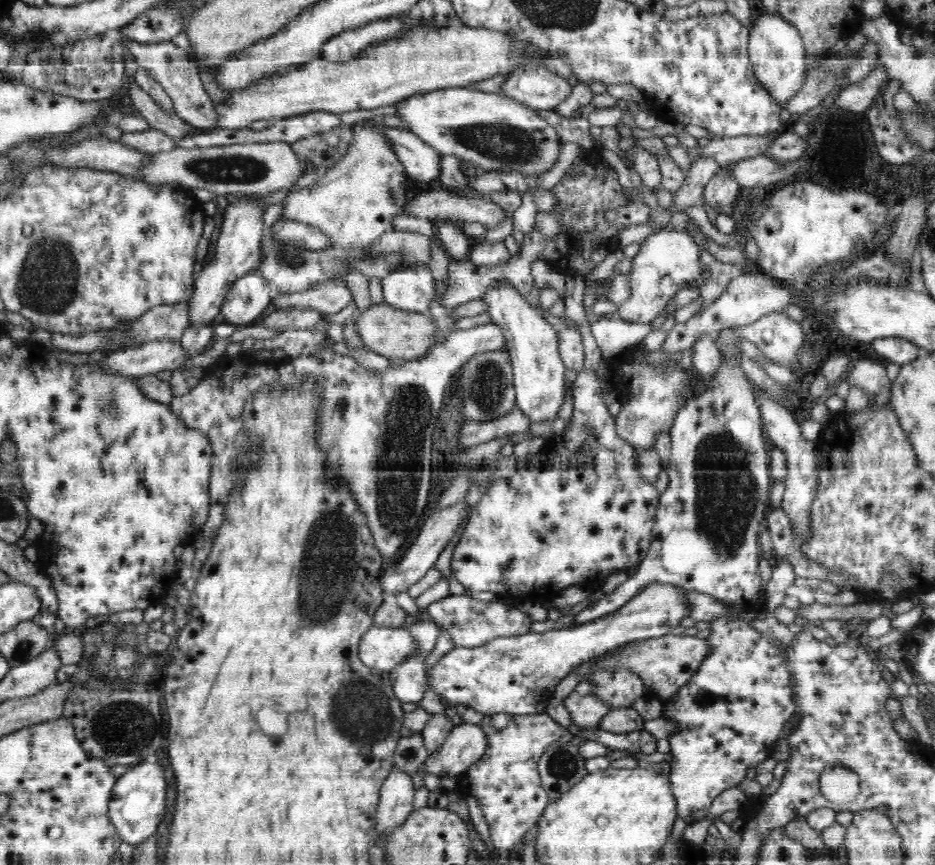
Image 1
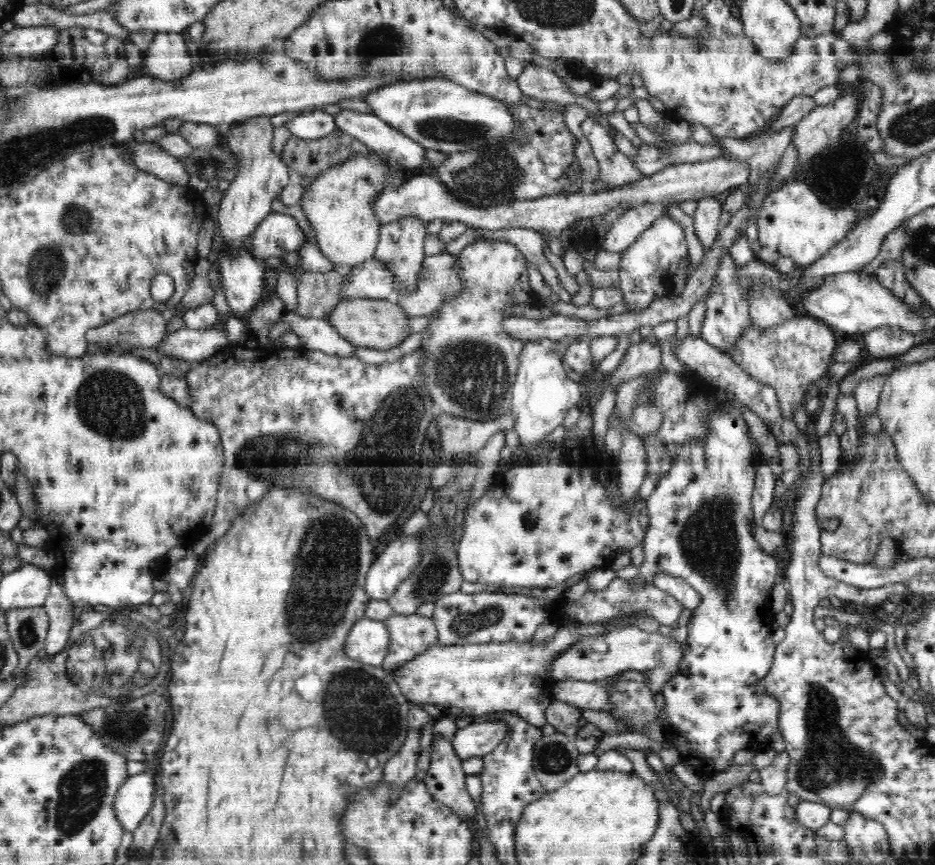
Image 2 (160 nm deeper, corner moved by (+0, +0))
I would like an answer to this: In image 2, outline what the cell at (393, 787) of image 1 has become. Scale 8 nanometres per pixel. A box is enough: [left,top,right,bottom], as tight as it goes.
[383,729,421,789]

